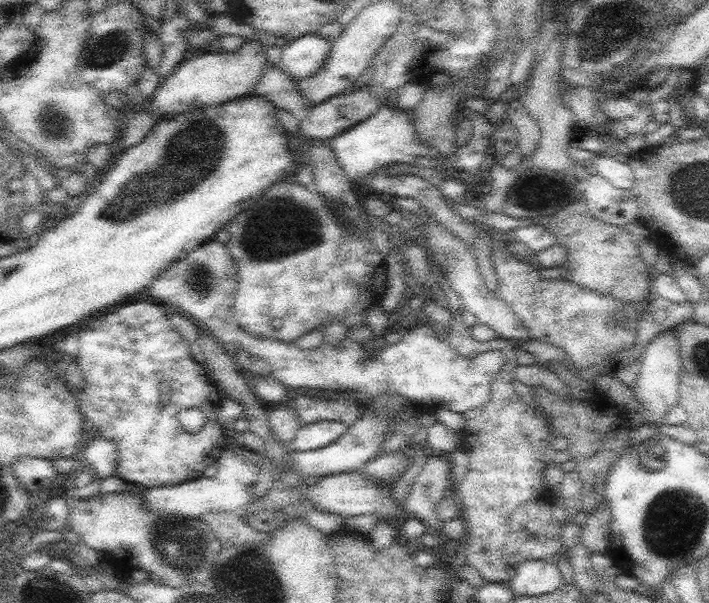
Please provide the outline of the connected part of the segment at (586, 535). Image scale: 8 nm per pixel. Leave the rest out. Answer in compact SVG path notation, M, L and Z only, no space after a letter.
M604 500L590 519L586 523L582 523L580 541L592 552L592 555L596 552L609 553L612 520L610 506Z

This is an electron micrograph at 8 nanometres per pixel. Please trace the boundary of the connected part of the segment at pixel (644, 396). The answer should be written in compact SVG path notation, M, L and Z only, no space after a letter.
M665 329L646 347L646 351L640 359L640 371L635 387L632 388L640 403L644 423L654 423L660 426L666 413L679 401L679 382L682 363L679 335L672 329Z

